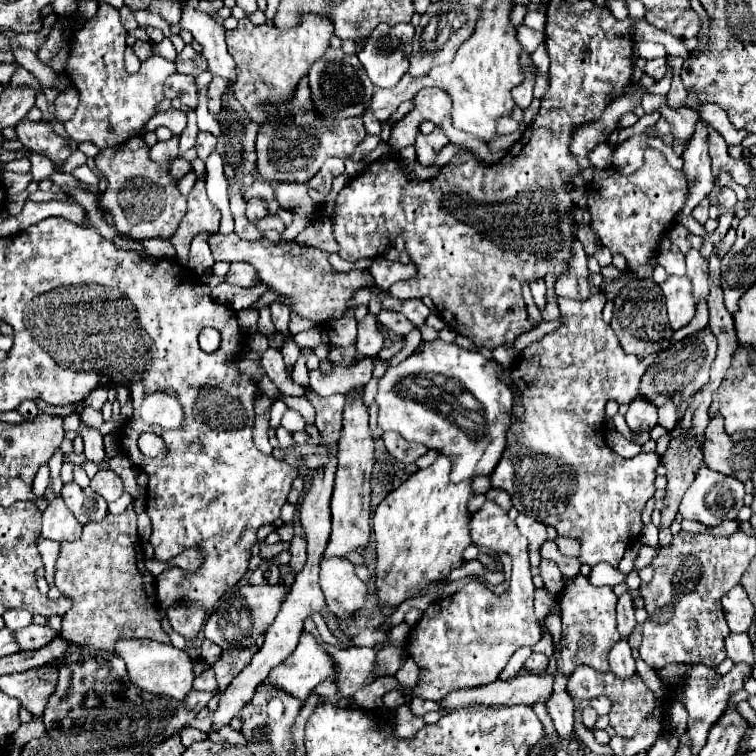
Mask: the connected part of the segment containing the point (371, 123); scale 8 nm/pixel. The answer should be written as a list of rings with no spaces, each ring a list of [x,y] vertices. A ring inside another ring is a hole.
[[[367,109],[366,113],[362,115],[362,118],[368,134],[380,135],[382,130],[382,124],[376,119],[373,119],[373,115],[369,111],[369,109]]]

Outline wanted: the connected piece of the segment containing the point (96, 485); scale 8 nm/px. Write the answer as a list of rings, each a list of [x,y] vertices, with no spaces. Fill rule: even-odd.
[[[100,471],[100,473],[96,473],[96,477],[92,479],[90,487],[92,487],[98,495],[102,495],[108,503],[110,503],[110,501],[116,501],[116,499],[124,493],[124,489],[122,489],[122,479],[120,479],[114,471]]]

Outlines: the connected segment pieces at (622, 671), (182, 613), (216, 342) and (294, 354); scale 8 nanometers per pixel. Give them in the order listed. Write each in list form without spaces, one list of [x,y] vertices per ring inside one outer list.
[[[620,641],[610,651],[610,671],[614,671],[616,677],[630,677],[636,673],[636,663],[632,657],[632,649],[628,641]]]
[[[178,607],[178,609],[170,609],[166,613],[166,617],[176,633],[180,633],[186,641],[192,641],[192,639],[196,639],[196,635],[200,633],[200,629],[206,621],[206,611],[202,611],[202,609],[190,611],[190,609]]]
[[[212,327],[204,329],[204,331],[200,333],[200,347],[202,347],[202,351],[206,351],[206,353],[214,353],[214,351],[220,347],[220,333],[218,333],[216,329],[212,329]]]
[[[286,341],[284,347],[282,347],[282,357],[284,357],[284,363],[286,363],[286,371],[294,369],[298,355],[300,355],[300,347],[294,341]]]

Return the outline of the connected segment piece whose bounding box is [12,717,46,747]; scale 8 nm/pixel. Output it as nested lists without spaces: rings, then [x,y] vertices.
[[[32,717],[32,721],[22,723],[22,725],[18,727],[18,731],[12,735],[12,739],[14,739],[14,745],[24,747],[30,739],[40,737],[40,735],[44,735],[44,733],[46,733],[46,729],[44,729],[42,717]]]

